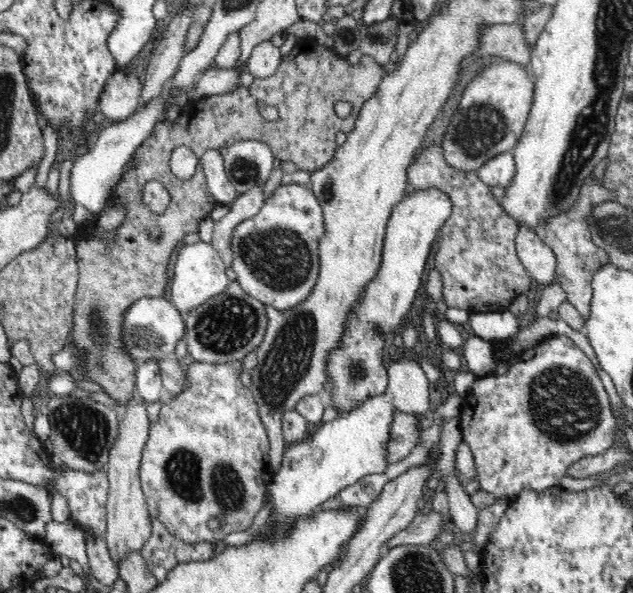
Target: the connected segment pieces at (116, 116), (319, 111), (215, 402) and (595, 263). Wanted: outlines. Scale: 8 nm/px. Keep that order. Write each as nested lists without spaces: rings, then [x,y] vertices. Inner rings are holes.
[[[118,70],[110,80],[108,86],[104,86],[102,98],[100,98],[100,112],[112,120],[112,122],[122,122],[128,116],[136,112],[140,106],[140,96],[142,96],[142,84],[130,76]]]
[[[306,40],[298,44],[292,54],[284,56],[274,76],[262,80],[256,78],[248,88],[238,84],[236,90],[222,96],[210,96],[196,102],[192,100],[192,104],[184,110],[184,118],[180,120],[178,128],[172,128],[168,122],[158,122],[150,138],[146,138],[144,144],[134,152],[134,168],[124,172],[122,180],[112,192],[112,202],[124,204],[130,214],[118,232],[118,240],[112,242],[112,246],[104,246],[94,224],[84,226],[86,234],[74,240],[78,246],[80,282],[76,294],[76,330],[72,344],[86,356],[80,378],[100,384],[114,400],[128,404],[136,386],[136,364],[124,352],[122,344],[124,312],[134,302],[140,302],[140,298],[164,298],[170,258],[184,244],[184,238],[192,232],[196,234],[200,222],[210,218],[214,208],[220,204],[210,192],[202,162],[194,180],[188,184],[180,182],[170,172],[170,156],[174,148],[188,146],[198,160],[202,160],[208,150],[222,152],[228,146],[234,146],[234,142],[256,140],[270,144],[270,150],[276,154],[278,162],[294,162],[300,170],[312,174],[334,160],[338,132],[350,134],[354,130],[360,112],[358,108],[362,108],[362,104],[374,96],[374,92],[370,94],[370,88],[380,86],[382,78],[382,66],[366,54],[358,64],[350,64],[344,54]],[[340,100],[354,104],[354,116],[350,120],[340,120],[334,114],[334,102]],[[266,106],[274,106],[280,112],[276,122],[268,122],[262,116]],[[152,180],[162,182],[172,194],[172,206],[164,216],[156,216],[142,202],[142,190]],[[152,230],[158,230],[160,238],[152,238]]]
[[[194,362],[188,372],[190,372],[190,390],[182,390],[178,396],[174,396],[174,402],[170,400],[170,404],[164,400],[164,406],[162,406],[162,414],[158,416],[158,422],[150,426],[150,438],[144,446],[144,454],[142,454],[142,466],[140,466],[140,480],[142,480],[142,486],[144,486],[144,496],[146,496],[146,502],[150,506],[150,512],[152,512],[152,518],[156,522],[162,524],[162,528],[166,528],[168,534],[172,534],[174,538],[178,538],[180,542],[186,542],[190,546],[196,546],[196,544],[204,544],[204,542],[212,542],[212,544],[218,544],[218,546],[224,546],[224,538],[228,538],[230,534],[242,534],[242,532],[248,532],[252,530],[254,526],[254,520],[258,516],[258,512],[266,506],[266,496],[270,492],[270,482],[272,482],[272,476],[274,476],[274,470],[268,468],[268,452],[270,452],[270,440],[268,440],[268,434],[266,434],[266,428],[260,420],[260,410],[256,408],[254,400],[252,400],[252,394],[240,384],[240,380],[236,378],[236,372],[240,370],[240,366],[236,368],[236,362],[228,362],[228,364],[220,364],[220,366],[212,366],[208,362]],[[212,520],[220,520],[218,528],[210,528],[210,522]]]
[[[588,178],[582,186],[582,196],[580,196],[578,204],[570,212],[564,212],[556,218],[548,218],[548,224],[540,224],[540,228],[536,230],[536,234],[546,242],[546,246],[554,252],[554,256],[558,260],[558,284],[560,284],[560,288],[568,294],[568,302],[572,306],[576,306],[576,310],[584,318],[590,318],[590,312],[592,312],[592,298],[594,298],[592,282],[594,282],[594,276],[602,266],[610,264],[610,258],[606,256],[606,252],[602,252],[594,246],[592,232],[588,230],[586,218],[588,218],[588,214],[592,212],[594,206],[610,202],[612,198],[614,198],[612,192],[604,190],[602,180],[600,180],[600,184],[592,184],[592,178]]]

